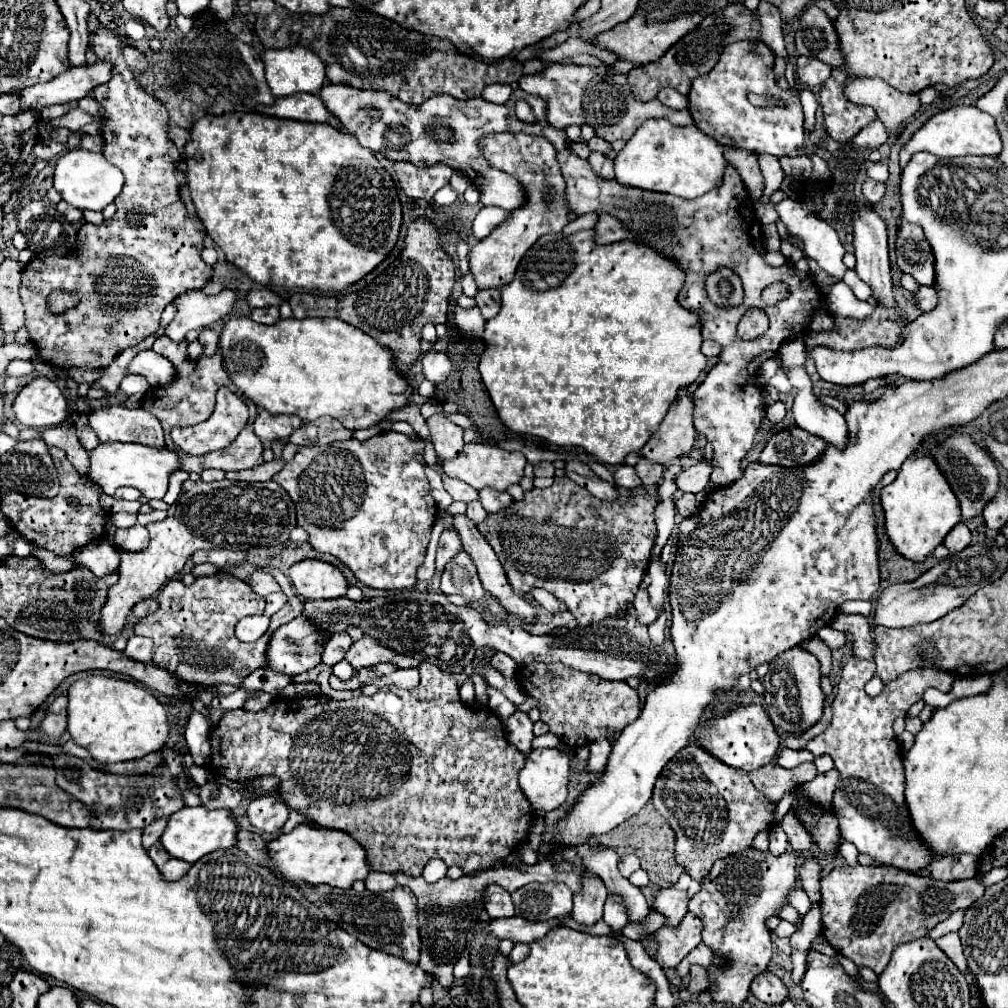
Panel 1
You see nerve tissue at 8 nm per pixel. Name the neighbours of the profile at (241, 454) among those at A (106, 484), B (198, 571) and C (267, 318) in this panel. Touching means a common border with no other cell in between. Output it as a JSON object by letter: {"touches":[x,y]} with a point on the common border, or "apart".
{"A":{"touches":[180,461]},"B":"apart","C":"apart"}

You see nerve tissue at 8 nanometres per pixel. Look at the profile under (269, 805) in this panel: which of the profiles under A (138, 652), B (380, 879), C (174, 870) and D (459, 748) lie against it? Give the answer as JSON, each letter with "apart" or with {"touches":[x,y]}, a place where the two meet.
{"A":"apart","B":"apart","C":"apart","D":{"touches":[284,802]}}

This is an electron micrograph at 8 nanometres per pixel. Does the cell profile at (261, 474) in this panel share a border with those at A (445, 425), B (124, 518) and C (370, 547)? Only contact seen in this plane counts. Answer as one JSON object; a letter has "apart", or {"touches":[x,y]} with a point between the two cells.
{"A":"apart","B":"apart","C":{"touches":[278,471]}}

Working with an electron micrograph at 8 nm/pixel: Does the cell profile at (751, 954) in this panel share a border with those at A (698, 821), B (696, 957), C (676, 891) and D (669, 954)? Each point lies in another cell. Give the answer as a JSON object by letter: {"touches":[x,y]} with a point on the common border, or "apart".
{"A":{"touches":[725,858]},"B":{"touches":[718,954]},"C":{"touches":[692,897]},"D":{"touches":[701,922]}}

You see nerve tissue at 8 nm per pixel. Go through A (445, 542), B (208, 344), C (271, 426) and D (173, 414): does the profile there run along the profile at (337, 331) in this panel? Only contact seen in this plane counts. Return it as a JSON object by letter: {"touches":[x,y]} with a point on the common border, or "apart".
{"A":"apart","B":{"touches":[219,339]},"C":{"touches":[282,413]},"D":{"touches":[223,364]}}

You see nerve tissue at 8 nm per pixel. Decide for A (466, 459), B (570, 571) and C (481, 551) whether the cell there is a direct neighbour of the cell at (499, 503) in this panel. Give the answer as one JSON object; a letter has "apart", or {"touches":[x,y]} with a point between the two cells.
{"A":{"touches":[493,488]},"B":{"touches":[501,508]},"C":"apart"}

